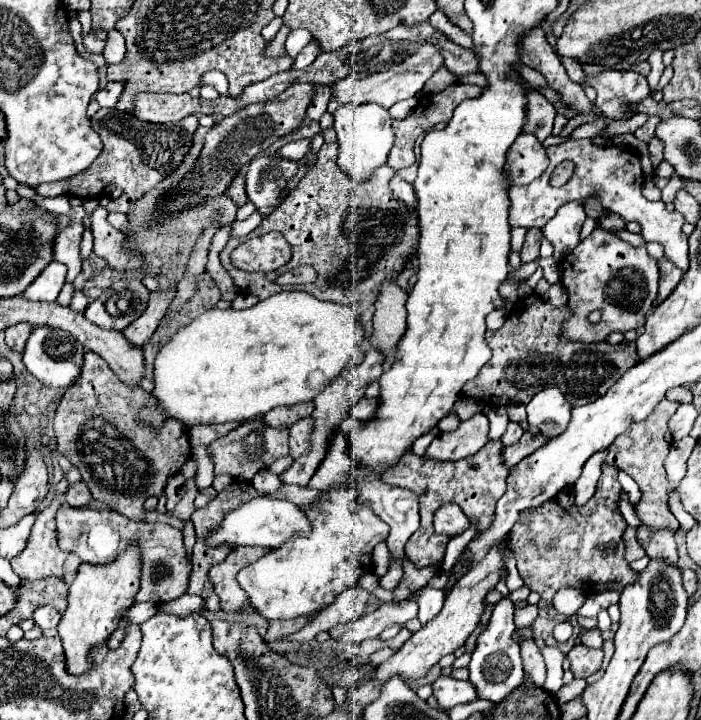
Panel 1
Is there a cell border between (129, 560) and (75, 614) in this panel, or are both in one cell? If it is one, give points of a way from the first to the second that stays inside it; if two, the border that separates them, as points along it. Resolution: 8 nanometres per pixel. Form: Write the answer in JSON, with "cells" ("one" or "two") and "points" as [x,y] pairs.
{"cells":"one","points":[[110,598]]}

